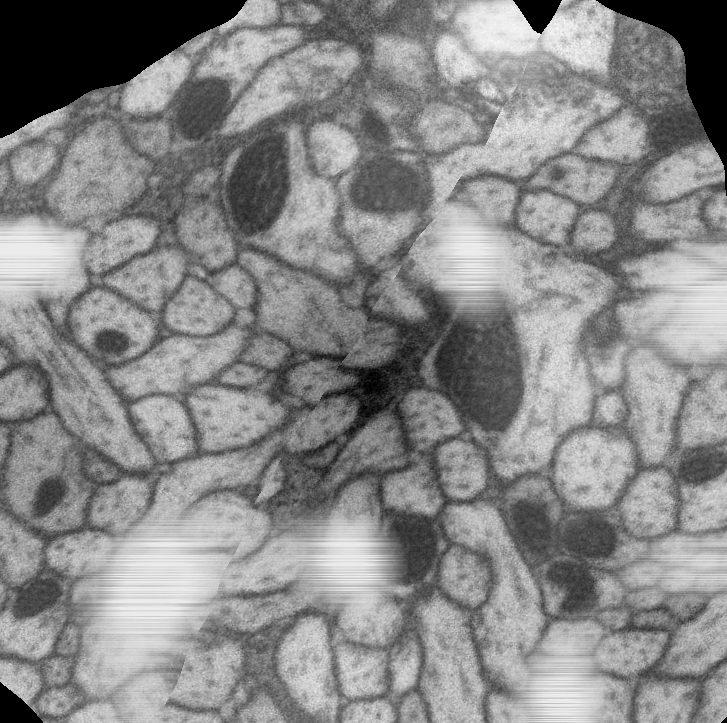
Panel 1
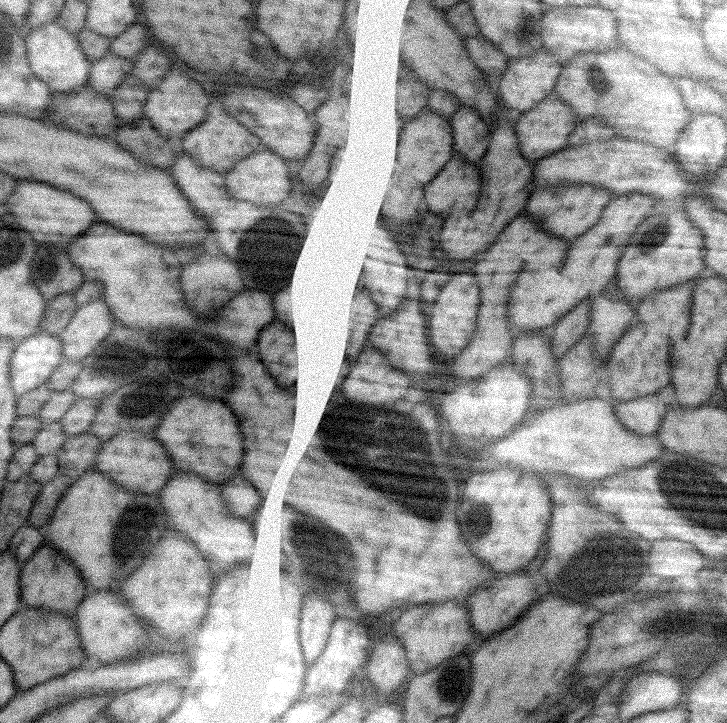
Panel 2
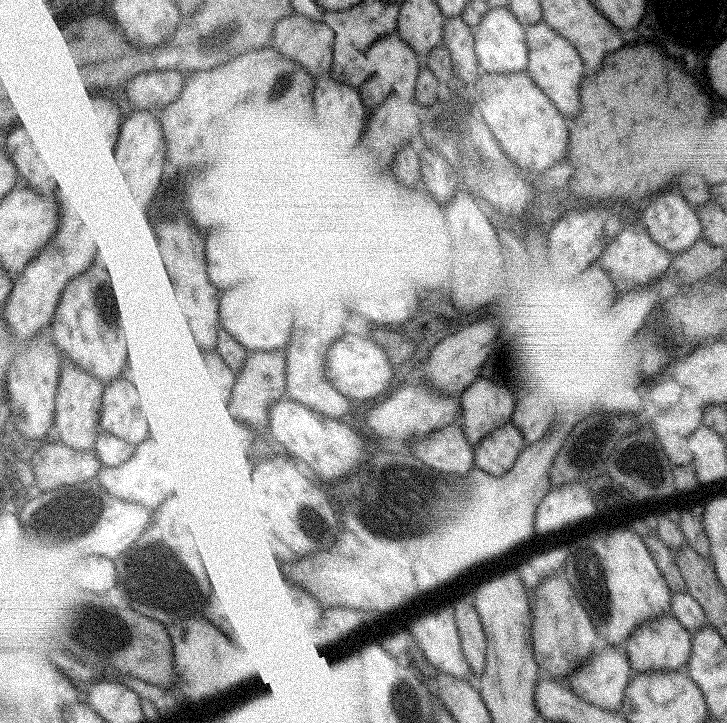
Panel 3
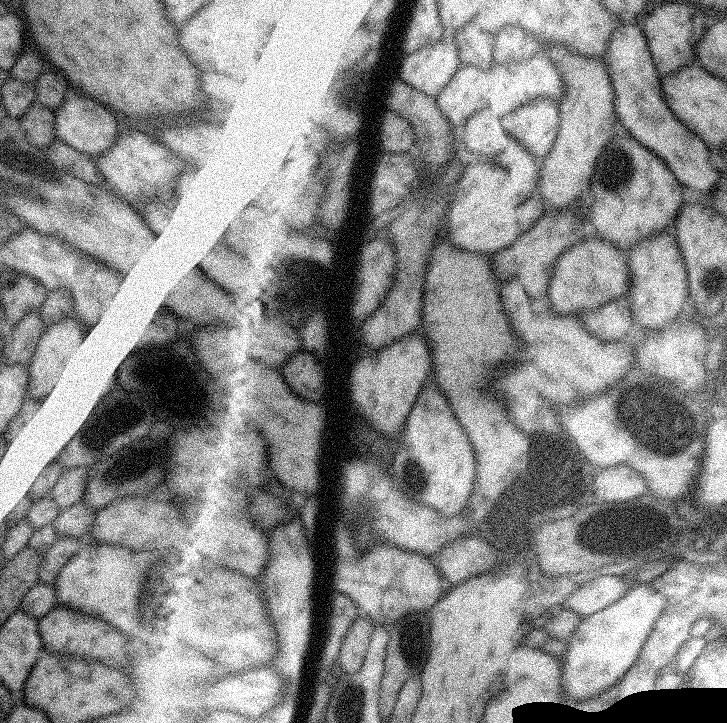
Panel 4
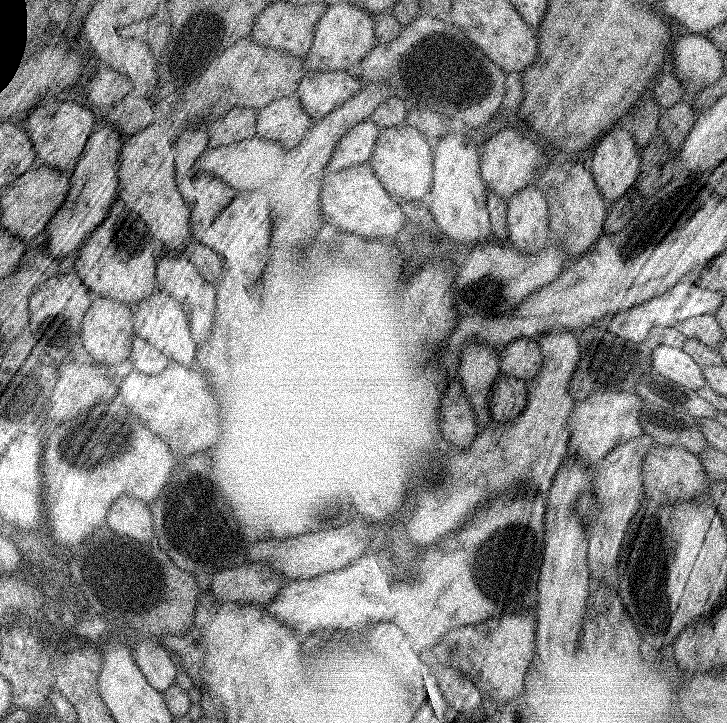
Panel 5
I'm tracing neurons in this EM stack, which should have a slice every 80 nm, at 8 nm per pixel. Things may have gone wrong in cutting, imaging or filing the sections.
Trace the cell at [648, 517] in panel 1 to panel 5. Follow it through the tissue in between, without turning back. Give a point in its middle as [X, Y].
[669, 471]

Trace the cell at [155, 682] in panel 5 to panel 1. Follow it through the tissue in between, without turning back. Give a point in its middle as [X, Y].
[459, 66]

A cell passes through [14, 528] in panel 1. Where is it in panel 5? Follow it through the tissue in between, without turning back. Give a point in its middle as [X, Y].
[278, 26]

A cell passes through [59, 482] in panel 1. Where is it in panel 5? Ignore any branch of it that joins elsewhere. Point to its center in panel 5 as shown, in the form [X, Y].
[240, 76]

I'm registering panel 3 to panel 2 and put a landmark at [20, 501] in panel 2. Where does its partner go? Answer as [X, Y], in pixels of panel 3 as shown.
[691, 567]

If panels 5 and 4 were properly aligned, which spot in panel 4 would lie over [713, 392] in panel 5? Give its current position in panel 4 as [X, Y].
[21, 414]

